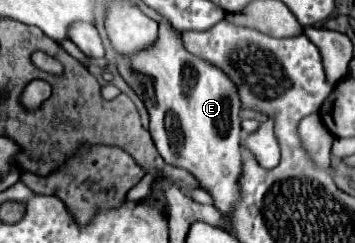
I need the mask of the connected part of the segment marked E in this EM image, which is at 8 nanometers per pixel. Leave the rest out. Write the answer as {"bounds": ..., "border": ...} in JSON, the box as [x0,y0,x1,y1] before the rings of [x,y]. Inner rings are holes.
{"bounds":[119,19,241,217],"border":[[[161,19],[159,37],[151,49],[133,55],[131,59],[127,59],[127,63],[119,63],[119,73],[143,99],[151,117],[149,131],[153,143],[165,163],[173,163],[191,171],[199,179],[201,187],[211,193],[211,197],[215,199],[215,207],[229,217],[239,197],[237,181],[241,175],[241,99],[235,83],[231,83],[231,79],[227,79],[227,75],[223,75],[223,71],[219,71],[219,67],[215,67],[213,63],[205,63],[189,53],[183,47],[181,33],[171,27],[167,19]]]}

